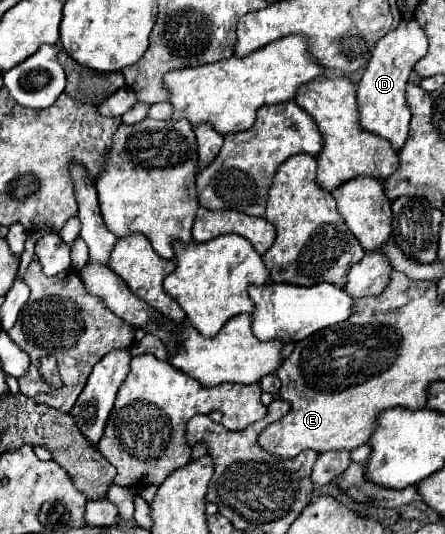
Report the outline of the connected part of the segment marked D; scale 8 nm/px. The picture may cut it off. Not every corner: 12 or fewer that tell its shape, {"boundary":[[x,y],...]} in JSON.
{"boundary":[[415,18],[377,42],[357,88],[361,126],[403,148],[405,86],[429,40]]}

